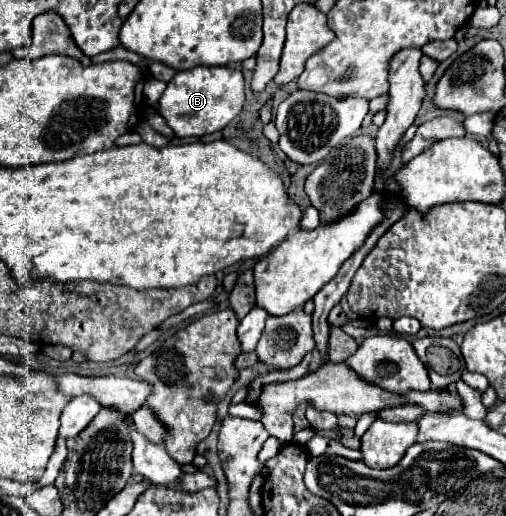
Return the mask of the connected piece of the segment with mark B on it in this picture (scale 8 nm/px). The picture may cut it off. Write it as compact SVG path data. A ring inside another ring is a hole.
M206 67L180 71L166 85L158 101L158 111L166 119L176 137L202 137L224 129L244 105L244 77L238 69L230 67Z

